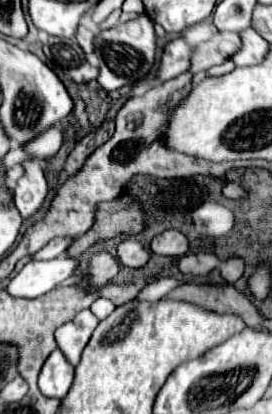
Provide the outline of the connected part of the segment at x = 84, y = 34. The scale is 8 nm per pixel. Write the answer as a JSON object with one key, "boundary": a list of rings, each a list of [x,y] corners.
{"boundary":[[[81,26],[81,28],[77,30],[77,42],[79,42],[79,46],[83,48],[85,54],[93,54],[93,52],[95,52],[93,40],[95,40],[95,34],[93,34],[89,28]]]}

